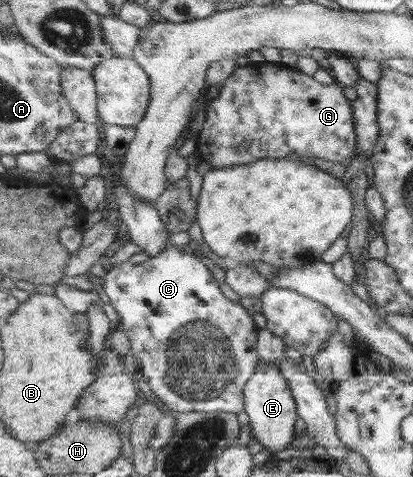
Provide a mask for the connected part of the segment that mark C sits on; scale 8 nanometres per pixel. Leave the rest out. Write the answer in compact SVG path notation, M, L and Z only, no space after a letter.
M175 245L167 247L164 251L160 252L158 256L149 257L141 264L131 263L129 260L119 263L113 267L108 268L107 272L102 274L102 285L105 294L109 297L111 305L116 309L119 314L120 327L126 331L132 345L132 355L139 365L139 374L141 374L149 383L154 395L163 401L168 409L188 413L196 411L200 413L214 413L214 412L230 412L242 413L245 411L245 394L243 389L246 387L251 377L256 375L261 359L259 358L259 328L252 317L252 311L243 307L240 302L234 302L228 299L222 291L220 291L220 284L216 281L216 277L212 275L212 271L204 265L202 259L188 253L185 249Z

